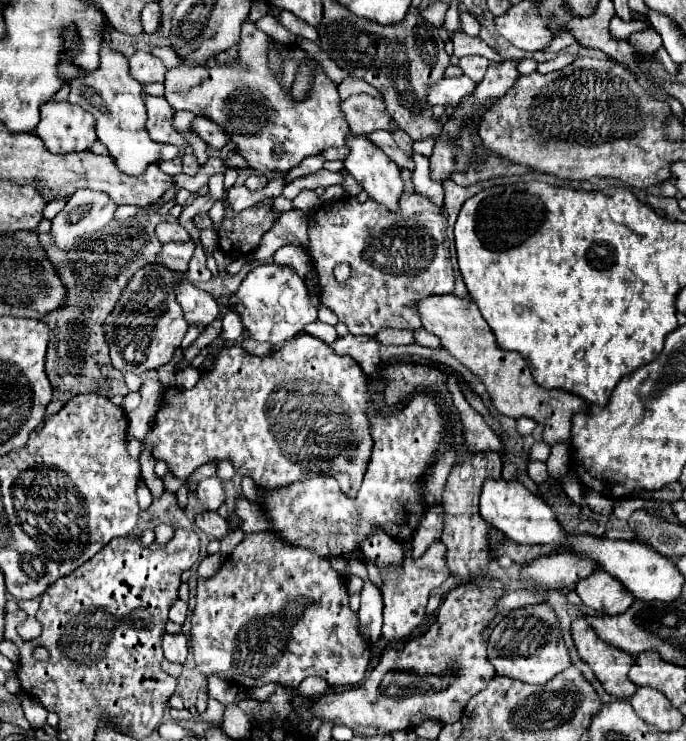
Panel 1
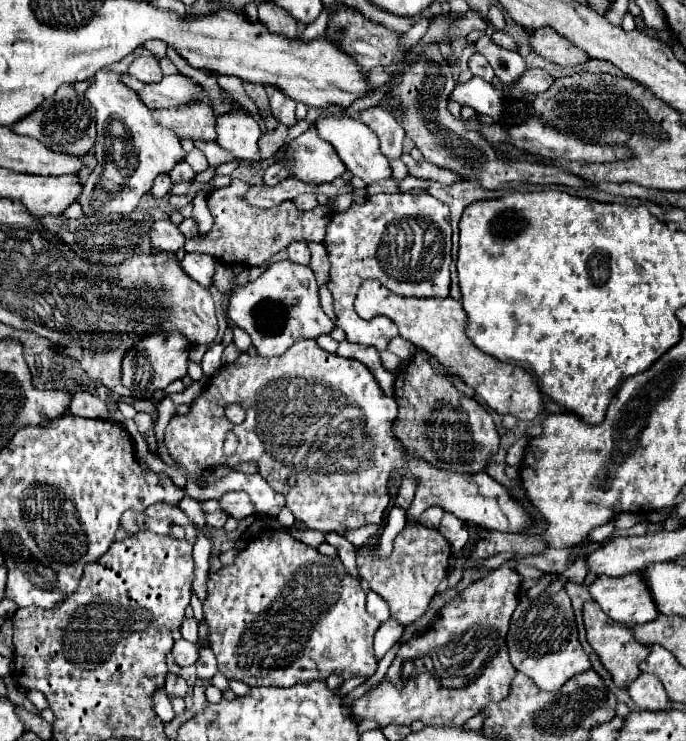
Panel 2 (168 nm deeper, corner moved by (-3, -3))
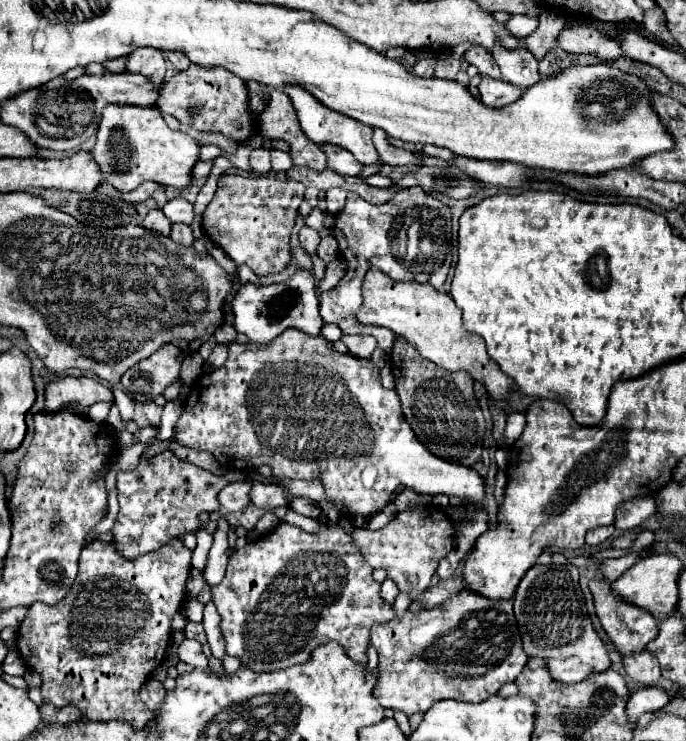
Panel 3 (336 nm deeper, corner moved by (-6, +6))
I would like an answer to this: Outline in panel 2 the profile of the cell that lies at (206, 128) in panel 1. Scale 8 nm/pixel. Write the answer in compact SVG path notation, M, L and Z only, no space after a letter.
M244 111L220 115L216 119L216 143L228 149L234 157L246 161L262 161L258 155L258 139L262 135L260 125Z

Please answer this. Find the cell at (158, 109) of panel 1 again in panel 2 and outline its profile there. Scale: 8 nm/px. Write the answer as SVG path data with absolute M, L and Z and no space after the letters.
M190 103L182 109L154 109L152 117L172 129L180 139L212 141L216 139L216 115L208 103Z

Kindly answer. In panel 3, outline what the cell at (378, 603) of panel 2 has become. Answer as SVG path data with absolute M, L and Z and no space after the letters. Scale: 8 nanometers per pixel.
M387 578L387 580L381 584L381 596L383 596L389 604L393 604L395 598L397 598L397 594L399 594L397 584L395 584L391 578Z

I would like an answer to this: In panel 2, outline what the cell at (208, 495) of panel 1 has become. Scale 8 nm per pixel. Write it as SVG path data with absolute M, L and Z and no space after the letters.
M236 491L224 493L224 495L220 497L220 507L222 507L228 515L232 515L232 517L236 517L236 519L244 519L244 517L256 513L256 509L254 509L254 505L250 503L248 495L246 495L246 493L236 493Z

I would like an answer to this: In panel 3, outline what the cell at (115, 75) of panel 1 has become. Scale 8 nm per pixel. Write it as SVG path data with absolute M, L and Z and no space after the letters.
M109 104L103 108L93 158L97 160L105 182L119 192L131 192L145 180L183 190L193 184L191 172L199 162L199 148L201 146L191 136L171 130L157 108Z

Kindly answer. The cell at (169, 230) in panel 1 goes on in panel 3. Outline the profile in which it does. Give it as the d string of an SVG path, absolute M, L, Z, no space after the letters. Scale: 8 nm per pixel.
M149 210L141 224L143 224L147 230L159 232L159 234L163 234L163 236L169 236L169 226L171 226L171 222L165 218L165 214L163 214L161 210Z

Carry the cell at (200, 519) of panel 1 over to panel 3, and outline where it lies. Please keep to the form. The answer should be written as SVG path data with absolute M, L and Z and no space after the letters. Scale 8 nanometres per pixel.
M247 478L243 482L233 482L229 486L225 486L221 492L219 492L219 502L221 502L221 508L229 510L229 512L241 512L249 502L249 492L251 492L251 484L253 480Z

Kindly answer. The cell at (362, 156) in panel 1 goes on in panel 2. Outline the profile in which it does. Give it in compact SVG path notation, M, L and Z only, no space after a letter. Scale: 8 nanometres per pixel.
M346 115L344 117L320 117L316 121L316 127L318 127L318 135L336 149L336 153L340 155L340 159L344 161L346 169L352 175L364 179L366 183L376 183L376 181L392 177L392 167L380 151L376 133L372 133L372 129L368 129L358 119L350 119Z

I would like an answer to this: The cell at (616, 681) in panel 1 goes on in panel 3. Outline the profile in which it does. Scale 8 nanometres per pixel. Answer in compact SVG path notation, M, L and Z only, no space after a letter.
M593 578L589 582L589 588L593 592L593 598L595 598L595 610L597 610L597 616L605 628L605 632L609 634L609 638L613 640L613 644L617 646L617 650L621 654L633 654L633 652L639 652L647 646L649 640L653 640L657 636L657 618L653 618L649 612L643 612L641 608L635 608L633 604L627 604L625 600L621 600L619 596L613 594L611 590L611 582L605 580L605 578Z

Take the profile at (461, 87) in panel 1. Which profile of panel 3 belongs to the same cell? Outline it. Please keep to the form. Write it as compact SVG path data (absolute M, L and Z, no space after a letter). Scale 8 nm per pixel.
M483 78L479 84L479 92L481 92L481 102L487 104L489 108L503 108L521 96L519 88L493 78Z

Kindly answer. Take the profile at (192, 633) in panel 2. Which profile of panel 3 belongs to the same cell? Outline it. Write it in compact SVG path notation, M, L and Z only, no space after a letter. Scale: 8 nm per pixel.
M189 622L187 624L187 628L185 628L185 638L195 638L195 640L199 640L201 644L207 640L205 638L205 630L203 630L203 624L193 624L193 622Z

